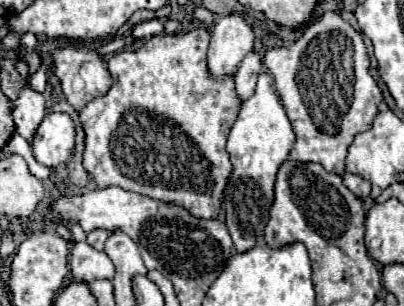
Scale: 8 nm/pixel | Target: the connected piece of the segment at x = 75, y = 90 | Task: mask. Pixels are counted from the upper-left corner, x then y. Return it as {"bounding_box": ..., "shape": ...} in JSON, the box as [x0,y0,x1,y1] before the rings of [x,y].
{"bounding_box":[51,45,113,111],"shape":[[[67,45],[67,47],[55,49],[51,59],[53,59],[53,73],[61,83],[61,91],[65,93],[69,105],[73,105],[77,111],[83,109],[89,101],[93,101],[97,97],[103,97],[113,85],[109,69],[107,69],[103,57],[95,49]]]}

